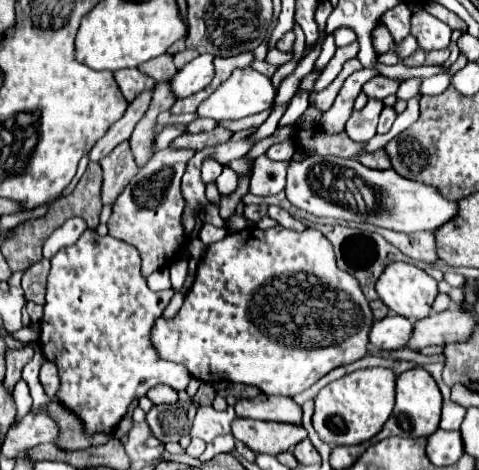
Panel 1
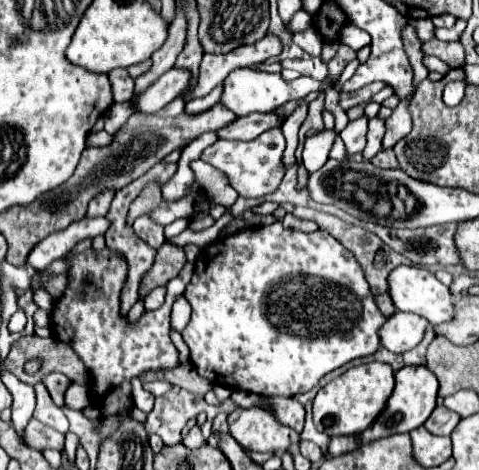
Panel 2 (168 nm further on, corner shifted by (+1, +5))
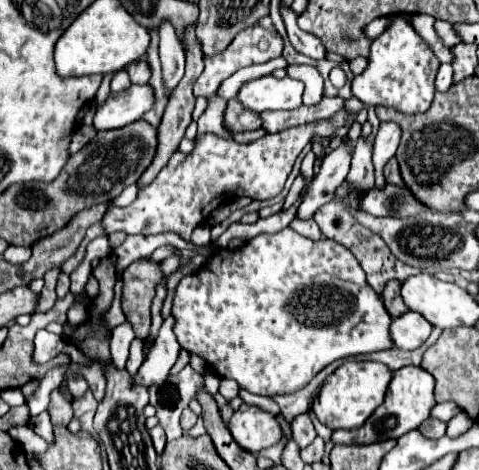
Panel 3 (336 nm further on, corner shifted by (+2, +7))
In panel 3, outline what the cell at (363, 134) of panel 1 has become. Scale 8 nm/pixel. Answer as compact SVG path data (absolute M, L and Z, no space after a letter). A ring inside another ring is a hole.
M345 145L323 159L319 173L315 175L303 203L297 209L297 219L311 219L321 205L329 203L335 197L335 189L345 181L349 173L349 161L351 149L345 149Z

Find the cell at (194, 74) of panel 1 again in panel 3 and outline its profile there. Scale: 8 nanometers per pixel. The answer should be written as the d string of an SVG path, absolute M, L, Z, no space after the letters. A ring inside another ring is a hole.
M131 85L127 91L111 93L105 103L101 103L93 117L93 127L97 131L121 129L137 119L153 105L153 91L147 85Z

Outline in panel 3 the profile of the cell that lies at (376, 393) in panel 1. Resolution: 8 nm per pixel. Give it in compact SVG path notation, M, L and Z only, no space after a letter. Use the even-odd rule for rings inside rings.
M347 361L341 367L337 367L323 387L319 389L315 403L313 403L313 413L317 419L329 427L329 429L357 429L361 427L367 417L383 403L385 391L391 381L391 371L387 365L373 363L373 361Z

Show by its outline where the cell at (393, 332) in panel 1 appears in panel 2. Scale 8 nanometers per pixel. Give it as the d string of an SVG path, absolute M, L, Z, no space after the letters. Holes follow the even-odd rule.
M396 311L388 321L380 327L380 343L392 353L404 353L414 349L428 327L428 321L414 315Z

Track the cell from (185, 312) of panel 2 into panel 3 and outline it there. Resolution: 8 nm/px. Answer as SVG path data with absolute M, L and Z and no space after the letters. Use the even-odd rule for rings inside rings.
M167 317L159 329L159 335L155 339L155 345L151 347L147 359L139 367L139 373L133 377L135 385L161 387L169 375L169 369L175 365L181 345L173 337L173 317Z

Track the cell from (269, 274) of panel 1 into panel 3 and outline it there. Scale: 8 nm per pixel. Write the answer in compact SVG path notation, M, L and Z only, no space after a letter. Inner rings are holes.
M289 227L279 233L273 233L273 235L267 235L267 233L257 235L251 241L245 241L241 249L217 249L213 253L213 257L207 259L207 263L201 267L201 271L185 275L179 281L179 285L175 289L175 297L173 297L171 317L175 317L173 333L185 351L201 355L205 359L205 363L219 377L235 379L241 389L255 393L255 395L281 395L281 393L297 391L305 383L309 383L313 379L313 375L317 375L323 367L327 367L335 359L343 359L343 357L351 357L351 355L359 355L359 353L383 351L393 345L393 339L389 333L391 317L389 317L387 309L383 307L381 297L377 293L373 293L373 289L369 289L369 283L365 281L365 273L357 265L357 259L343 245L337 245L335 241L329 241L329 239L311 241L307 237L301 237L299 233L293 233L293 229L289 229Z

